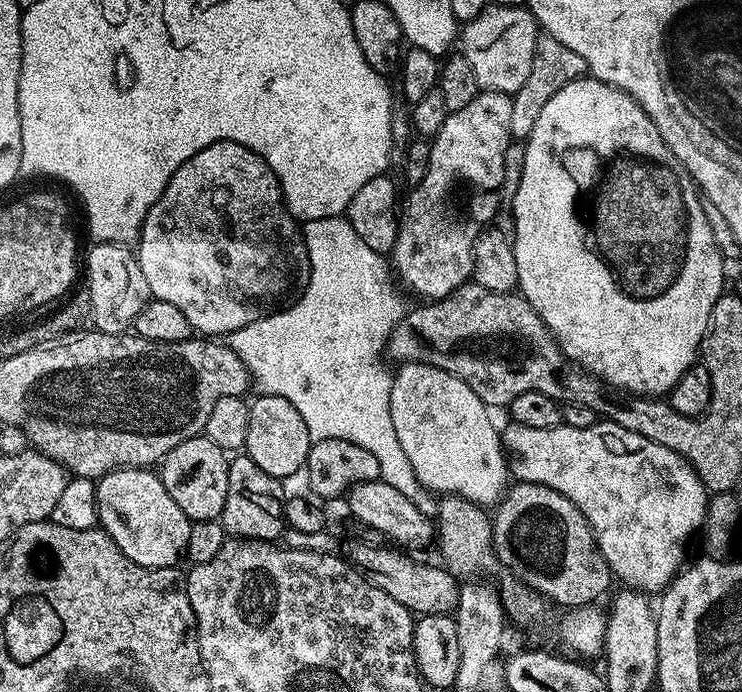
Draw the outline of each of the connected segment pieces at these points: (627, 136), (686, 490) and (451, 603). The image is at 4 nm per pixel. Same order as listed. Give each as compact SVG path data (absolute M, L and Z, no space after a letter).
M591 74L572 80L562 86L562 90L558 90L558 94L554 94L546 106L542 106L542 114L538 114L538 122L534 122L534 130L530 130L524 144L524 165L518 190L510 198L512 216L516 219L516 236L513 235L511 241L514 258L518 262L519 295L530 302L573 365L600 377L605 384L611 384L614 388L649 398L660 398L671 392L678 378L682 378L682 374L686 374L686 370L697 363L714 302L718 302L725 291L726 265L725 257L721 256L720 248L714 242L714 234L710 234L710 222L706 222L701 193L692 183L692 176L684 169L680 159L672 153L670 146L666 146L665 133L660 132L655 123L657 121L648 116L646 110L642 110L642 106L630 98L630 94L597 80Z
M597 422L594 426L586 426L585 428L561 426L550 430L530 430L530 426L513 423L509 423L507 427L508 429L503 429L502 432L502 444L511 455L512 452L516 455L516 468L514 464L515 479L526 484L544 484L550 490L558 490L558 494L570 498L570 502L574 506L578 506L578 510L582 510L582 514L588 519L588 525L592 528L592 536L596 539L596 545L602 554L602 558L606 558L613 577L619 583L621 580L624 583L621 585L625 589L645 594L663 592L668 587L669 582L676 576L676 573L685 567L684 551L688 548L688 539L692 535L695 537L701 531L701 524L707 512L710 493L698 478L698 474L693 470L692 465L683 460L678 454L674 454L672 450L666 450L666 446L658 446L658 442L650 442L650 438L642 438L642 434L634 434L634 430L626 430L622 426L611 422Z
M348 542L343 545L342 552L348 563L357 568L371 584L378 586L378 590L386 590L386 594L390 594L394 602L402 602L402 606L409 608L413 614L442 616L455 613L461 585L455 576L449 574L447 568L419 564L418 561L408 557L411 555L407 551L397 550L392 546Z

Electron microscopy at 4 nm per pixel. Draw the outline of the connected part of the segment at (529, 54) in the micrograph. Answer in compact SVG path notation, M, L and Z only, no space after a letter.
M489 3L478 18L467 21L458 36L458 48L474 70L477 89L486 92L515 94L530 78L530 66L536 53L538 25L535 16L524 6Z

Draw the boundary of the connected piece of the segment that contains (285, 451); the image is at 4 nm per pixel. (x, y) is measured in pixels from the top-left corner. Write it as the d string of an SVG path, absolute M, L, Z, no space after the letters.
M257 395L248 405L250 422L246 426L246 442L243 451L258 466L258 470L266 470L266 474L277 478L292 476L308 463L308 455L313 440L310 430L306 430L306 422L302 422L302 414L286 402L286 398Z

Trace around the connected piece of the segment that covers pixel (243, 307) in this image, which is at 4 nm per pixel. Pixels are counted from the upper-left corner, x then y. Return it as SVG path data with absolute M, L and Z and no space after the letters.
M229 140L214 142L210 146L200 148L198 154L194 154L185 164L178 166L176 173L168 179L166 190L160 195L160 200L154 202L154 206L144 219L138 241L138 259L142 266L142 274L146 274L146 286L149 293L162 302L174 302L174 306L178 306L178 310L182 310L182 314L186 314L192 329L208 338L227 337L228 333L269 315L281 303L279 300L295 284L300 286L305 283L309 274L308 252L307 246L304 244L304 234L301 225L296 217L289 212L288 205L284 202L284 192L280 188L280 179L276 177L274 170L270 170L270 166L262 157L251 152L246 146L235 144Z

